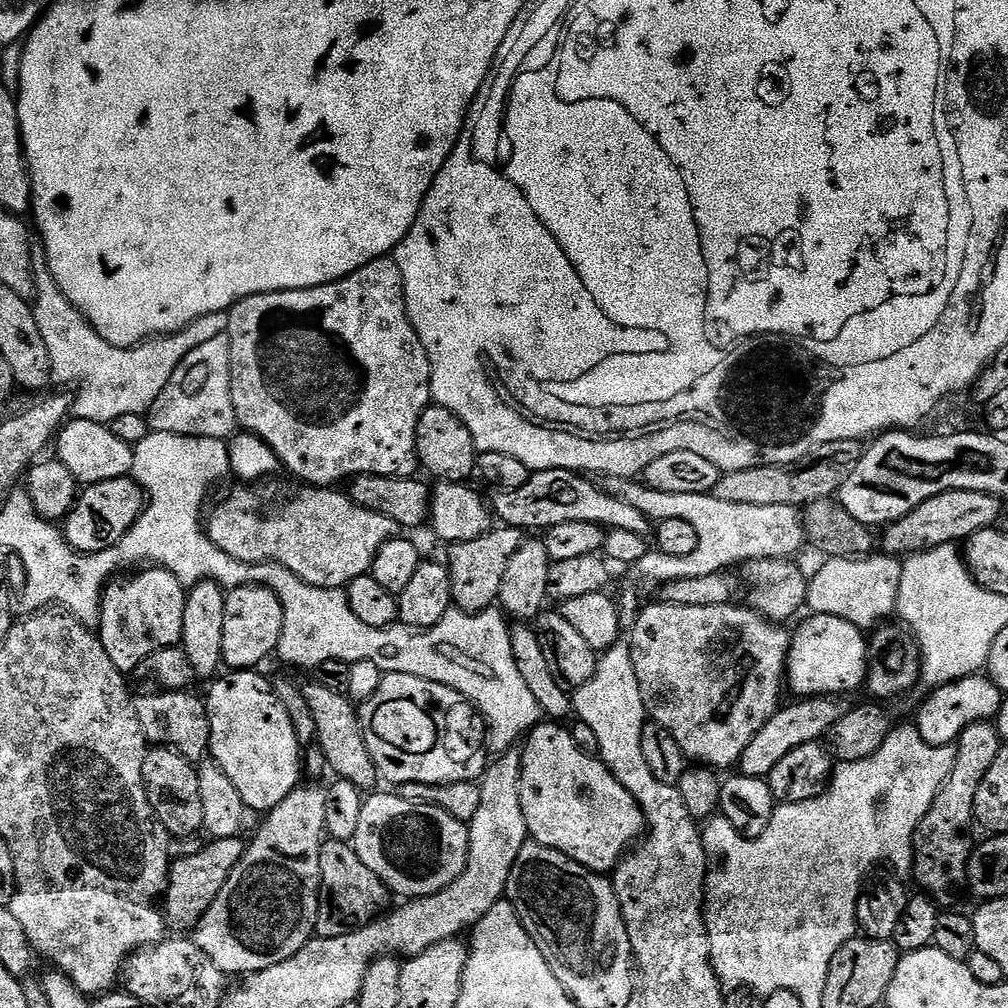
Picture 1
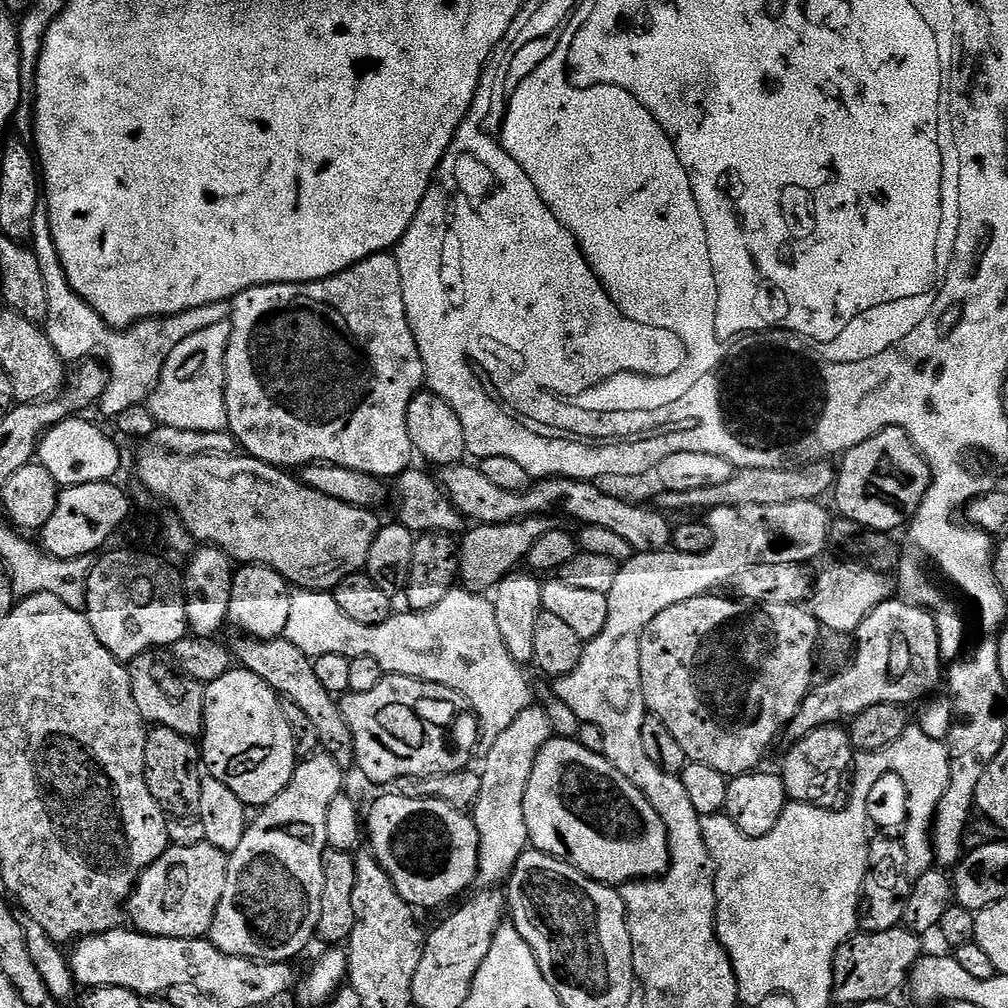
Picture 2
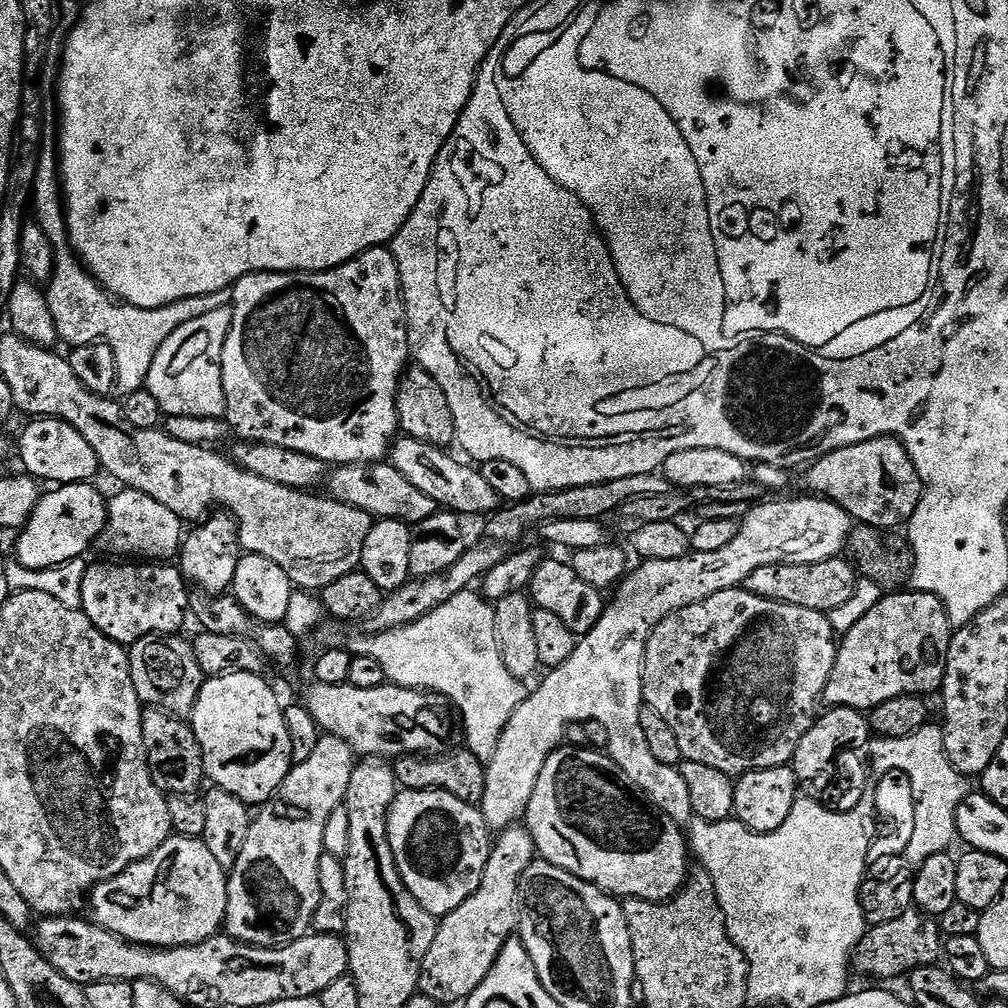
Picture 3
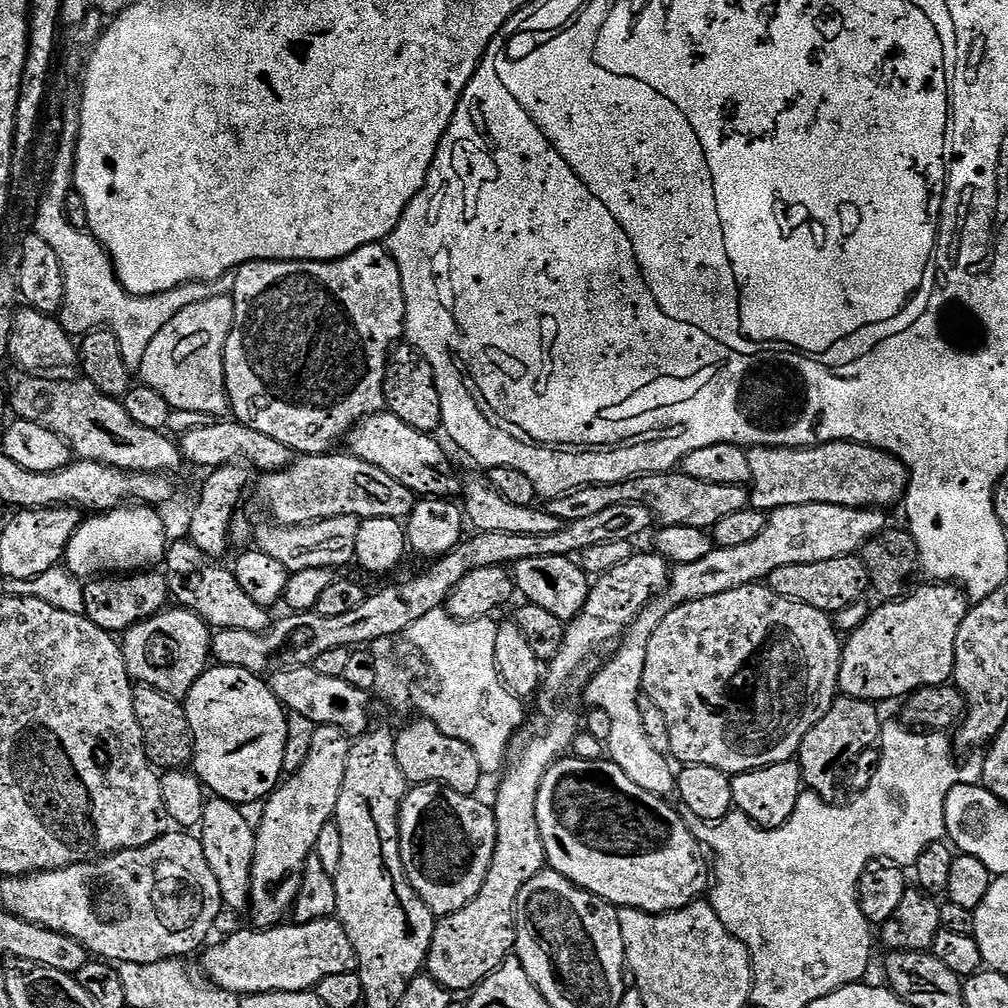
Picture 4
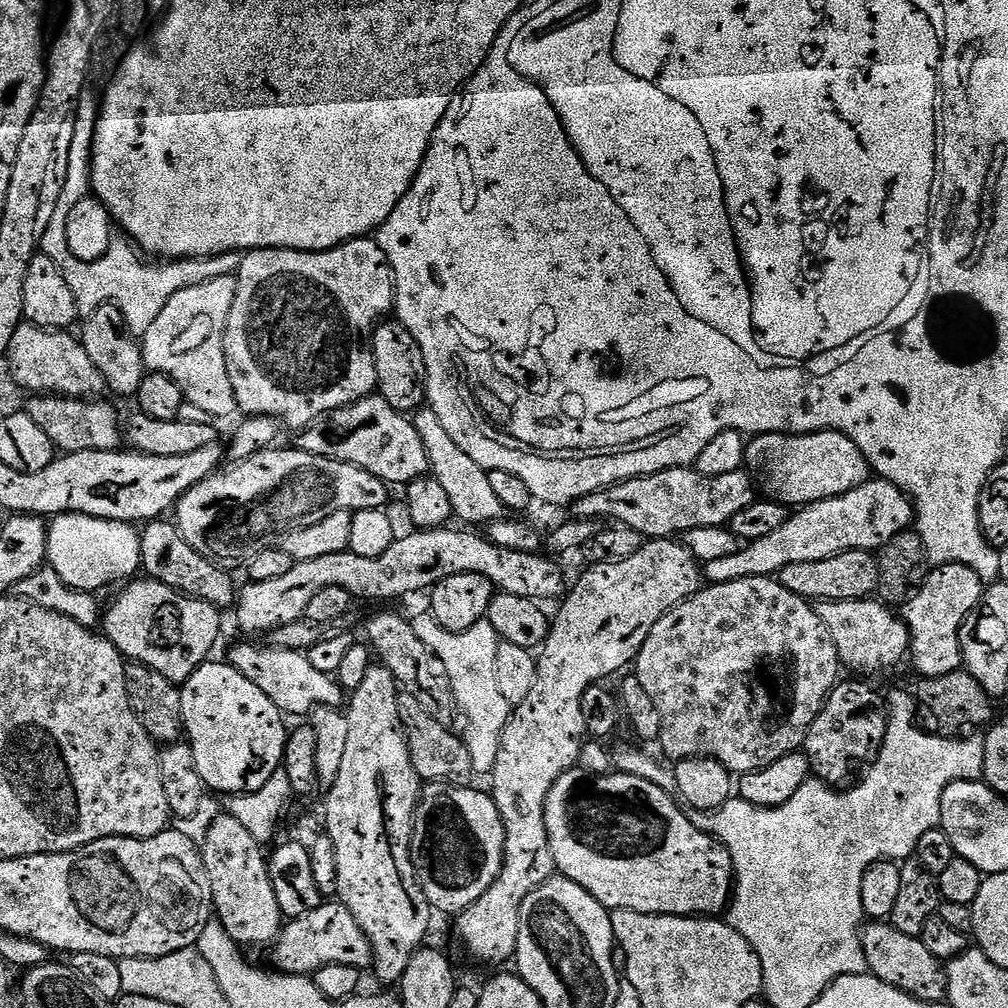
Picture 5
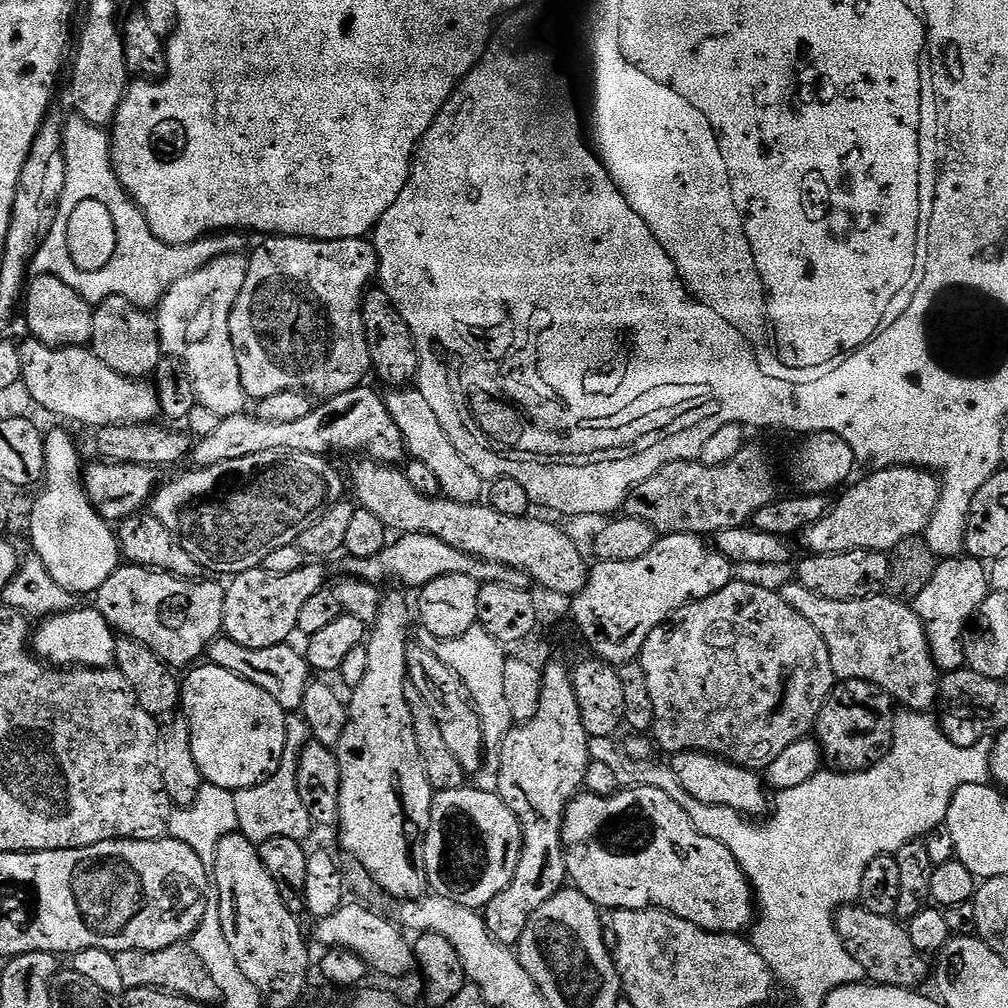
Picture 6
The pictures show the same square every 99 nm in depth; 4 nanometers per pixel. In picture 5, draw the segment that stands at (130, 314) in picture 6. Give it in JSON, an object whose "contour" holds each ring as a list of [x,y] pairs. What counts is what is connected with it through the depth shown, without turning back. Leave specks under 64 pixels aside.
{"contour":[[[103,304],[94,310],[79,325],[78,339],[80,345],[90,354],[90,362],[98,366],[98,374],[102,374],[107,391],[117,392],[120,396],[135,397],[138,386],[142,386],[142,378],[146,375],[144,366],[144,349],[141,341],[128,331],[122,310],[115,304]]]}

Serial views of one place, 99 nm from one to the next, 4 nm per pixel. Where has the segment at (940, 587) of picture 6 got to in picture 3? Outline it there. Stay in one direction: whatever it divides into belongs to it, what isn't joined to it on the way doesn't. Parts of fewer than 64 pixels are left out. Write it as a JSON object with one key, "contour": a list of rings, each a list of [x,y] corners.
{"contour":[[[901,590],[881,595],[878,606],[858,626],[843,633],[823,703],[867,713],[882,702],[890,702],[890,698],[928,698],[931,692],[939,693],[944,686],[953,631],[942,602],[934,594]]]}

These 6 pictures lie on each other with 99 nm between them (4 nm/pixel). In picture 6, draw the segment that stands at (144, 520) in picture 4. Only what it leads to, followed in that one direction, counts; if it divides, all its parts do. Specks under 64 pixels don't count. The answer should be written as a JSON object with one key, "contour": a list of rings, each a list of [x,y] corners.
{"contour":[[[60,428],[52,433],[49,431],[44,437],[45,470],[40,497],[32,504],[31,551],[46,566],[50,578],[54,578],[58,586],[77,594],[95,594],[102,582],[106,582],[106,578],[121,567],[120,544],[109,521],[103,520],[96,513],[96,507],[88,501],[81,473],[56,465],[56,448],[68,448],[71,444],[71,434]]]}

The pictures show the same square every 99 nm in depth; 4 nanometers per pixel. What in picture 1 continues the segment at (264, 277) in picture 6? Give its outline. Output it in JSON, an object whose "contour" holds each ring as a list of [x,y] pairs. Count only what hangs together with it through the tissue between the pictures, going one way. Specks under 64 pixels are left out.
{"contour":[[[395,259],[375,260],[359,268],[354,274],[321,288],[307,288],[293,292],[271,292],[239,300],[228,312],[228,331],[232,343],[232,401],[237,425],[243,431],[262,438],[270,450],[294,475],[308,486],[336,486],[339,480],[351,481],[353,476],[412,476],[418,468],[416,431],[418,418],[433,403],[432,367],[430,358],[408,317],[402,286],[402,270]]]}

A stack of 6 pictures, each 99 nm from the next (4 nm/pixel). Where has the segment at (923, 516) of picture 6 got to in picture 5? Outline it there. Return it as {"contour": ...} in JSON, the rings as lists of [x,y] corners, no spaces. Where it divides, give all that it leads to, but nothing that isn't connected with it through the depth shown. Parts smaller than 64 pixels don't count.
{"contour":[[[870,478],[862,486],[842,494],[838,498],[830,498],[822,502],[803,505],[799,510],[793,511],[785,525],[780,527],[775,534],[769,534],[766,538],[758,538],[745,543],[740,551],[730,558],[718,558],[718,562],[710,562],[703,565],[702,576],[708,584],[725,584],[738,578],[750,578],[751,576],[775,577],[786,566],[793,562],[818,562],[822,558],[837,556],[850,550],[862,550],[872,552],[883,548],[890,538],[909,531],[914,524],[914,509],[912,501],[898,486],[894,486],[889,480]]]}

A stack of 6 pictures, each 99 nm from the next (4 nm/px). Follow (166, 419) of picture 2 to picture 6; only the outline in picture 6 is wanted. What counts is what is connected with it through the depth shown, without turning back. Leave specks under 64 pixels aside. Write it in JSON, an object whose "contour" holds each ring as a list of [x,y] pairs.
{"contour":[[[219,256],[206,266],[178,278],[174,286],[160,299],[158,311],[155,313],[156,329],[160,332],[161,349],[171,359],[182,362],[194,382],[196,399],[201,409],[213,412],[213,417],[238,416],[245,411],[244,387],[238,370],[238,358],[234,358],[234,346],[230,342],[230,314],[248,273],[248,256]]]}

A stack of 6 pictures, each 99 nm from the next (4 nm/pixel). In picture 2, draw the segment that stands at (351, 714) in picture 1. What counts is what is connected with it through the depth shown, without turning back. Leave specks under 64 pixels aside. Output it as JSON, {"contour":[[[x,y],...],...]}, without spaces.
{"contour":[[[232,634],[232,637],[227,637],[226,643],[239,667],[258,674],[258,678],[262,678],[266,686],[270,686],[281,697],[286,698],[287,703],[297,704],[304,711],[318,734],[320,748],[325,755],[332,758],[340,768],[348,770],[353,767],[356,751],[352,745],[350,726],[346,726],[346,718],[340,709],[340,700],[333,692],[326,690],[326,686],[322,686],[322,678],[314,674],[313,657],[302,654],[298,646],[283,638],[255,640],[252,636]]]}

